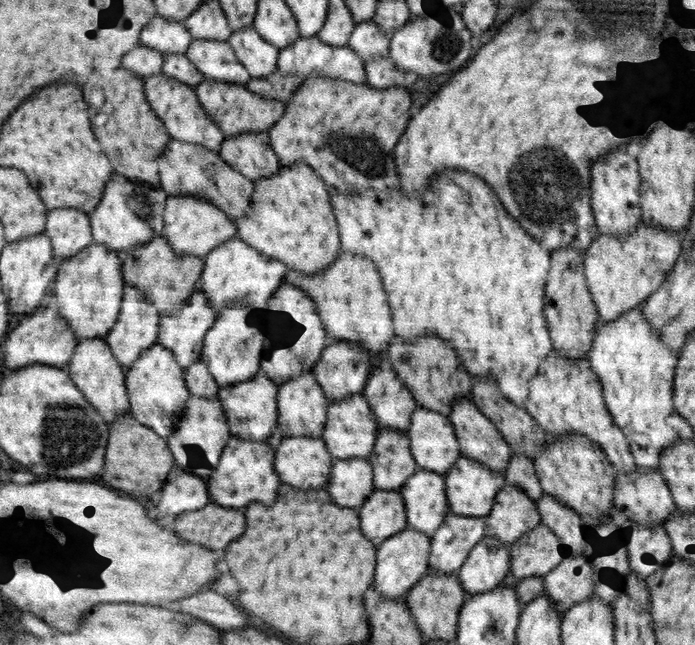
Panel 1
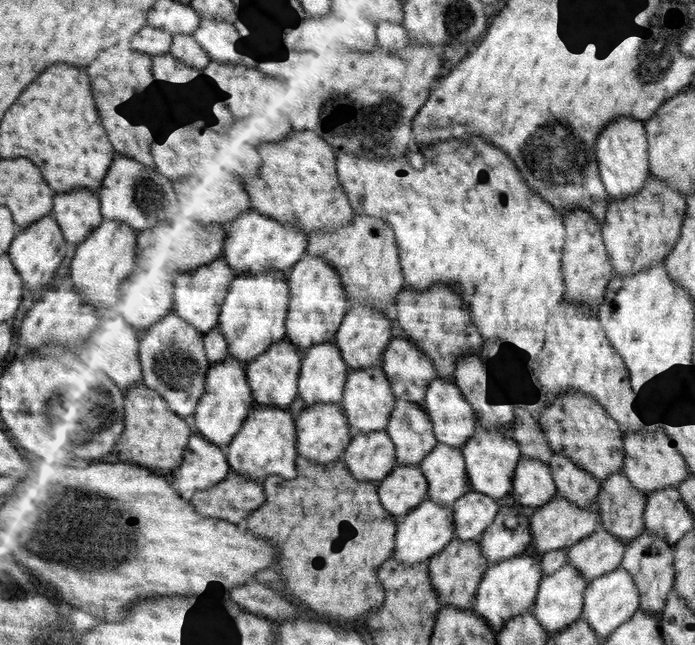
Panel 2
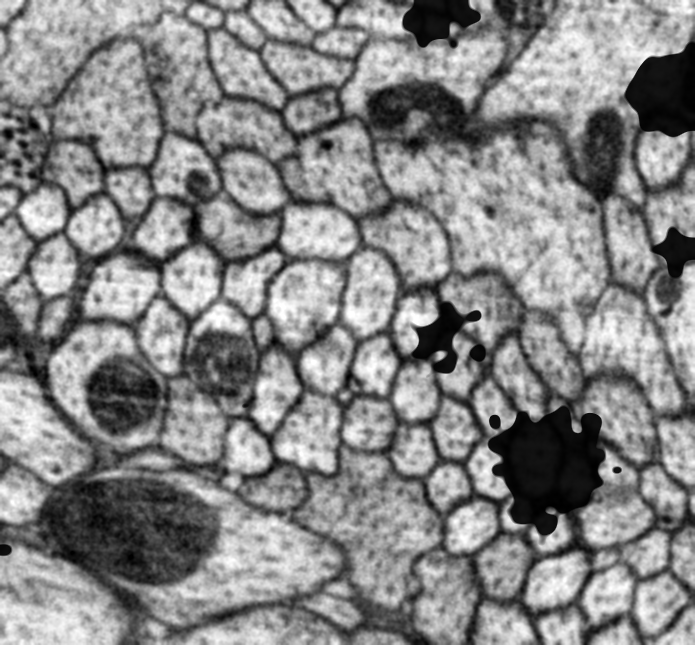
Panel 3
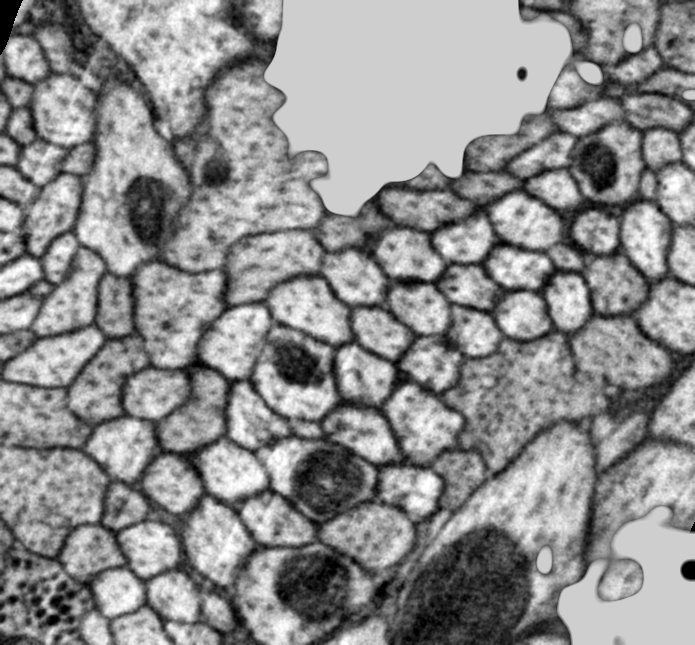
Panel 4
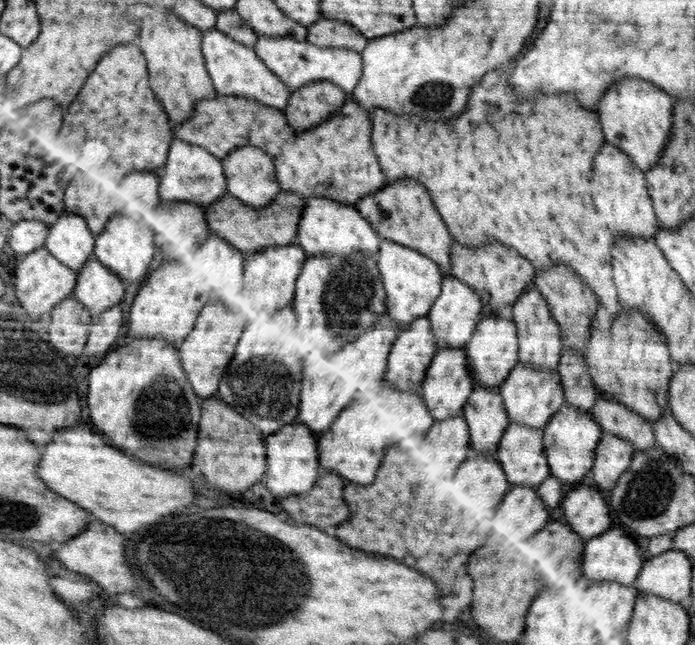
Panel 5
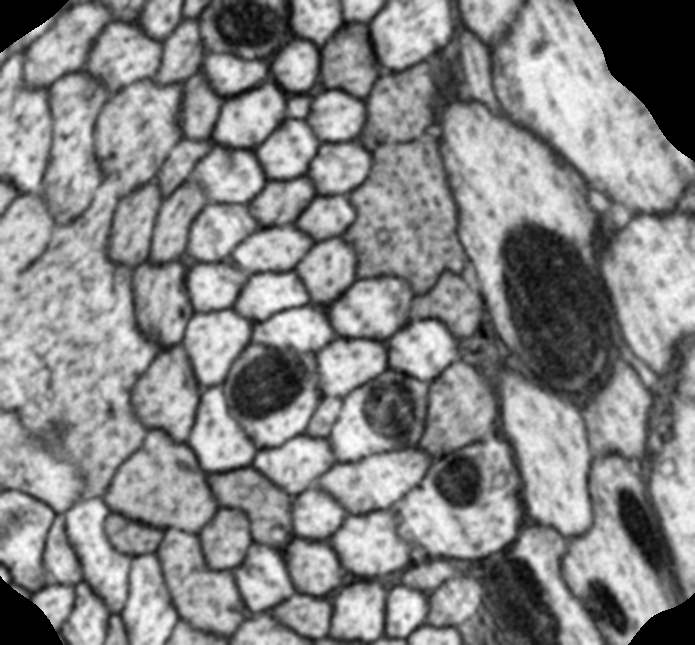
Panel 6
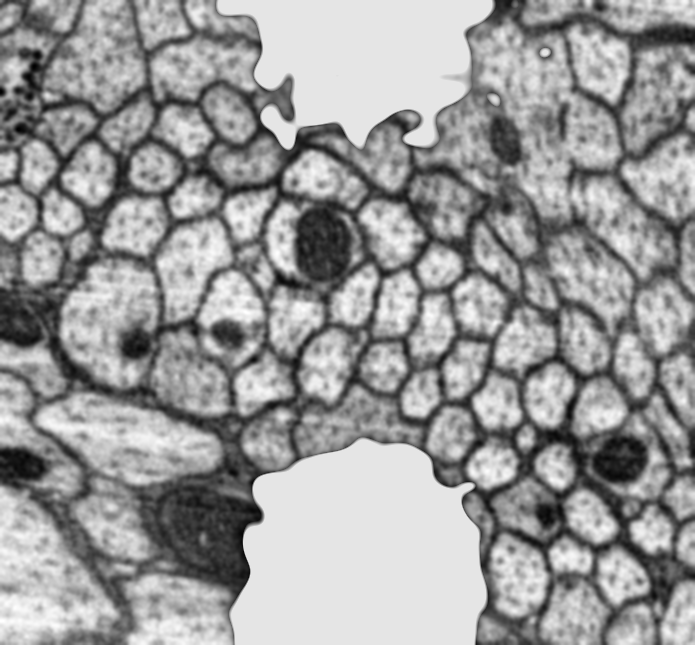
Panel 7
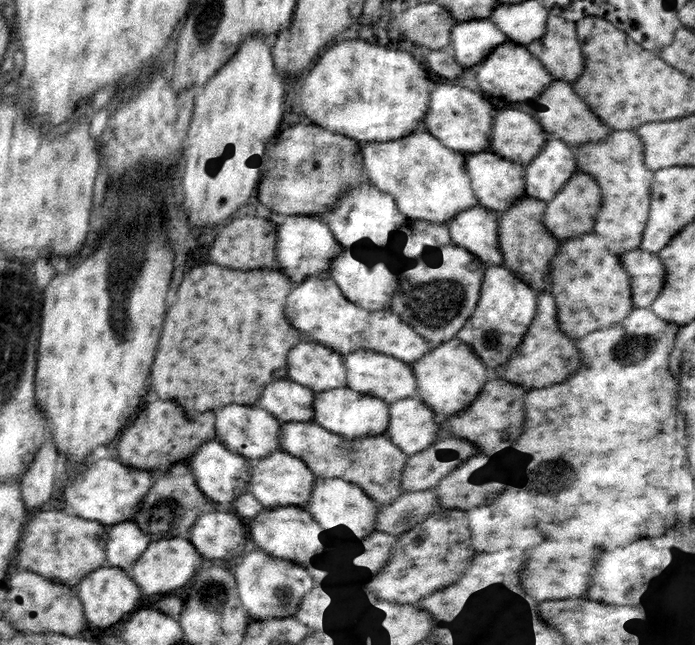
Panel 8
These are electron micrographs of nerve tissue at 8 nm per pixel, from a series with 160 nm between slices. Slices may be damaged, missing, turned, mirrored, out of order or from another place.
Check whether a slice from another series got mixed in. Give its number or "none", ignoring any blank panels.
none

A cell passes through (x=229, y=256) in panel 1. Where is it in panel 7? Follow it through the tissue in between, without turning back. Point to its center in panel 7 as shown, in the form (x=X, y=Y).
(x=316, y=174)

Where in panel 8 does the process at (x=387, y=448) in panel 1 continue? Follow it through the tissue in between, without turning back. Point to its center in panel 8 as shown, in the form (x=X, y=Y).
(x=326, y=457)

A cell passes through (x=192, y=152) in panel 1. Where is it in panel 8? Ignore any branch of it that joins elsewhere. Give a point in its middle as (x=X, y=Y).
(x=617, y=165)

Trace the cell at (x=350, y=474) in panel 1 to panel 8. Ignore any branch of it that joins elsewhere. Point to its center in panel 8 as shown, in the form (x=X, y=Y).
(x=289, y=403)

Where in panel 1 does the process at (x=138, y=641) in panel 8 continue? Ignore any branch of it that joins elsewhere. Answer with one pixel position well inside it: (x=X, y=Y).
(x=540, y=633)

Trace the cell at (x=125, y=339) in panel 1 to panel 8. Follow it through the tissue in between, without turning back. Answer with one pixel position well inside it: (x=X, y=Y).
(x=497, y=184)

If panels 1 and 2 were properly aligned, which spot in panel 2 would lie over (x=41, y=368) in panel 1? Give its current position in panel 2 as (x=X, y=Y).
(x=48, y=364)

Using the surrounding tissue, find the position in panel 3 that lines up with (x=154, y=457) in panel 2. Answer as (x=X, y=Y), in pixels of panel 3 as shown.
(x=194, y=459)

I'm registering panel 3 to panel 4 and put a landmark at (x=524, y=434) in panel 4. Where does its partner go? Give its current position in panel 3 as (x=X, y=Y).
(x=339, y=521)

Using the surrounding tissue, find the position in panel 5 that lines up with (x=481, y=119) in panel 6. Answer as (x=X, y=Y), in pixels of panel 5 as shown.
(x=447, y=625)

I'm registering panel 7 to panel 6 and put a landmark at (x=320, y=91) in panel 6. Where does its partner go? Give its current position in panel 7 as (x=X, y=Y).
(x=521, y=484)

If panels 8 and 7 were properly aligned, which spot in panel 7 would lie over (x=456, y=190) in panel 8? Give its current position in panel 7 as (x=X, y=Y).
(x=214, y=216)

